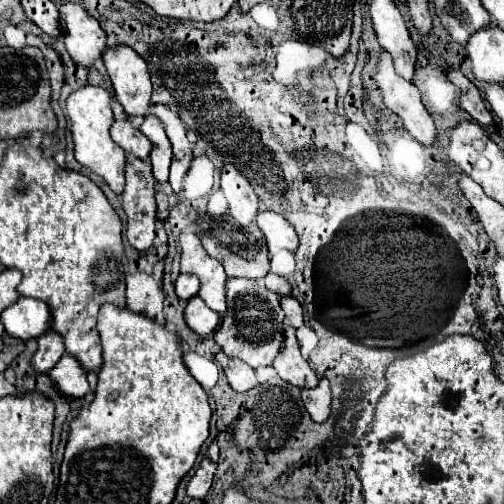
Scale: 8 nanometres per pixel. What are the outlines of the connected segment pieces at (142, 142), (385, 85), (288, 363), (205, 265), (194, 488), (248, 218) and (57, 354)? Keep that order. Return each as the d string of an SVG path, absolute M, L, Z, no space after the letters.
M114 122L112 124L112 140L126 152L126 156L136 156L142 160L148 160L148 154L152 150L150 140L138 130L134 128L130 122Z
M386 52L380 54L374 82L382 92L384 106L402 120L404 128L418 142L432 144L436 140L436 126L420 100L420 92L414 84L406 82L394 72L392 58Z
M286 326L284 344L280 348L280 354L274 358L272 366L284 382L290 382L298 388L314 388L318 386L318 376L308 368L308 362L302 358L294 332L296 330L292 326Z
M194 232L180 234L180 248L182 248L180 272L196 274L200 278L198 296L214 312L222 314L226 310L226 280L228 280L222 264L206 254L206 250L200 244L200 238Z
M204 458L198 466L198 470L194 472L194 476L190 478L190 482L186 484L186 494L190 498L206 498L210 486L212 486L212 478L216 472L216 464L210 462L208 458Z
M224 166L222 170L222 182L220 188L228 200L228 210L230 216L242 226L248 228L260 210L258 206L258 196L254 194L252 186L248 180L234 168L234 166Z
M46 332L42 336L38 336L38 350L34 352L30 364L36 372L50 372L56 362L62 358L64 354L64 342L56 332Z

